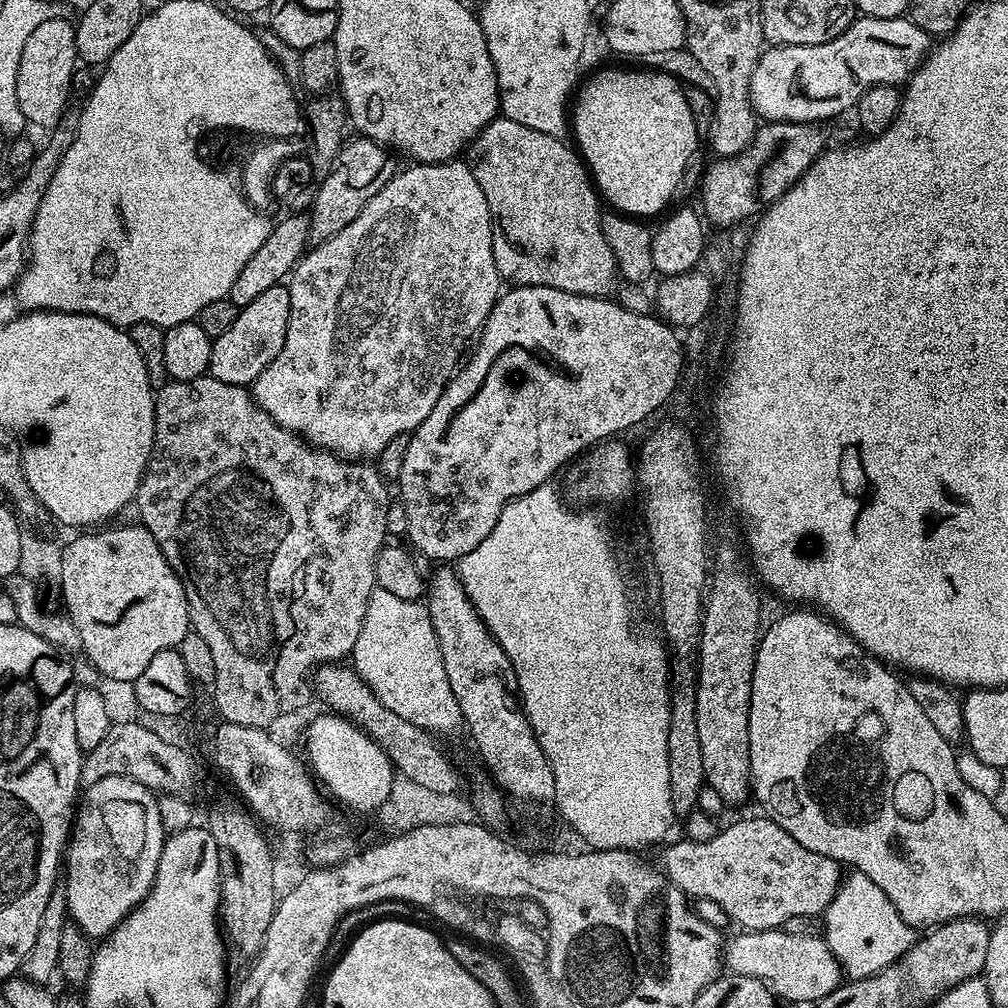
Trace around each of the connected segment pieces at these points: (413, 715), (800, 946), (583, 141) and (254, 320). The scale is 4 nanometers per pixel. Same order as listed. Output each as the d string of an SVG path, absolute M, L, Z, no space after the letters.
M377 586L372 592L372 601L368 603L368 609L362 622L362 630L358 630L358 642L354 642L350 664L366 682L366 686L370 686L370 690L376 695L378 702L382 702L382 706L386 706L386 710L394 710L394 714L398 714L398 718L406 718L406 722L414 722L414 726L424 728L425 731L433 734L452 732L456 727L459 729L463 725L464 719L462 718L462 710L458 706L458 698L454 698L454 690L450 690L450 682L446 682L446 666L442 662L442 650L438 646L438 638L434 634L430 614L420 600L403 600L398 598L398 594L390 594L390 590L382 590Z
M770 928L767 932L740 930L737 933L722 948L722 960L731 975L758 978L773 996L781 1001L789 1000L792 1004L815 1005L840 987L841 966L820 936L803 936L780 928Z
M608 68L588 81L585 79L584 89L582 84L580 97L578 92L570 112L570 132L573 137L576 135L575 147L599 195L607 203L609 200L613 209L633 218L659 217L669 207L667 204L671 202L696 152L696 116L684 97L685 89L679 80L662 71L639 71L635 72L632 68Z
M287 283L270 286L270 290L258 294L254 302L240 308L238 318L234 318L234 326L230 326L226 334L213 339L208 372L227 384L251 386L258 374L262 374L262 370L266 370L266 366L278 358L278 350L282 350L286 342L286 326L289 322L290 294Z

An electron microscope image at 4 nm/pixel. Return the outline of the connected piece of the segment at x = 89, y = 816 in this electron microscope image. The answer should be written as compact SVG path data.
M120 776L102 777L100 782L95 782L94 785L88 786L83 793L82 799L79 801L78 807L75 809L72 831L66 845L66 859L62 864L62 883L66 890L68 915L71 923L77 924L89 938L103 938L112 929L119 926L148 897L148 891L152 889L152 884L156 881L156 871L158 870L158 862L162 858L165 839L166 833L160 817L160 800L147 786L139 784L139 782L130 779L130 777Z

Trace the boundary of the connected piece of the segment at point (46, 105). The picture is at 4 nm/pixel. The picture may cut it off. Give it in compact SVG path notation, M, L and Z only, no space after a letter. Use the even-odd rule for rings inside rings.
M53 18L42 22L30 38L26 38L26 47L22 49L22 62L18 62L18 110L22 110L29 125L37 124L43 130L58 126L70 107L72 96L72 75L78 67L76 55L76 25L70 19Z

